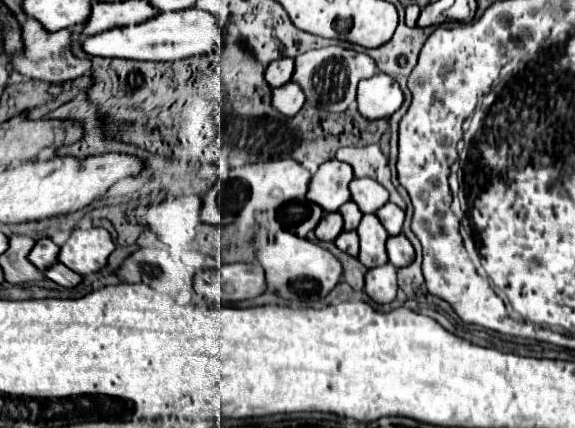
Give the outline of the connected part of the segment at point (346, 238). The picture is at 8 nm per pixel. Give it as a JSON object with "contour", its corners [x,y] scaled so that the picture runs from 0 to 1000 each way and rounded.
{"contour":[[[593,542],[593,551],[583,561],[583,575],[610,598],[624,593],[624,561],[621,561],[621,542]]]}

